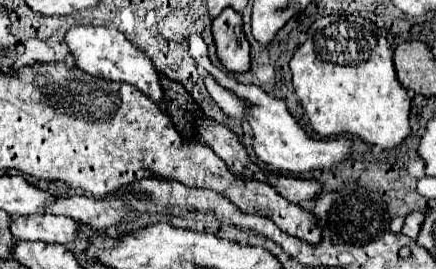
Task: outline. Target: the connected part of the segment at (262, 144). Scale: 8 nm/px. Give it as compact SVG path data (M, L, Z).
M192 35L188 39L188 43L190 43L190 55L194 57L194 61L200 67L204 67L218 81L218 85L232 91L242 103L246 103L246 117L244 119L252 129L252 149L262 163L272 165L276 171L302 175L306 171L314 171L314 169L334 167L336 163L344 161L350 155L350 141L346 137L334 137L334 139L328 139L328 141L308 137L304 133L304 129L294 121L294 117L290 115L290 111L288 111L288 107L282 99L274 99L274 97L266 95L256 85L242 85L234 77L230 77L230 75L222 73L218 67L214 67L208 59L208 47L206 47L202 37Z

